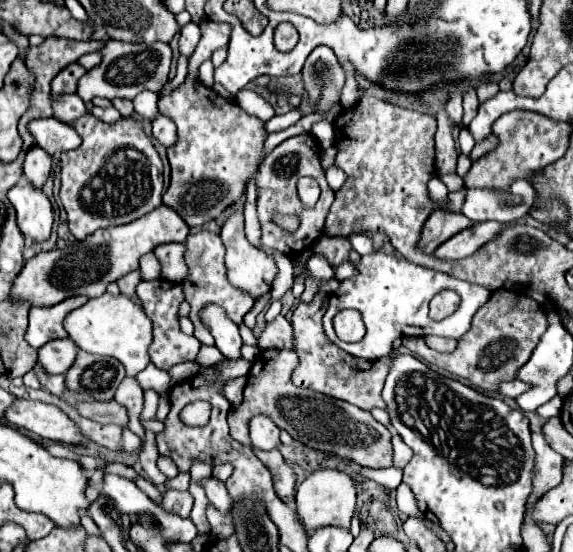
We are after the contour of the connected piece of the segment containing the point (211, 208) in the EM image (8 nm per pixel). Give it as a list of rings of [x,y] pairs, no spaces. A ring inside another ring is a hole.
[[[203,18],[201,42],[189,58],[189,74],[171,94],[159,98],[159,112],[173,118],[177,124],[177,144],[167,148],[171,164],[171,184],[163,194],[163,202],[191,226],[201,226],[215,220],[223,210],[235,204],[243,194],[247,180],[257,172],[263,158],[267,130],[265,122],[247,114],[235,100],[219,96],[213,88],[197,80],[199,66],[211,58],[217,48],[225,48],[231,38],[231,24],[219,24]]]

